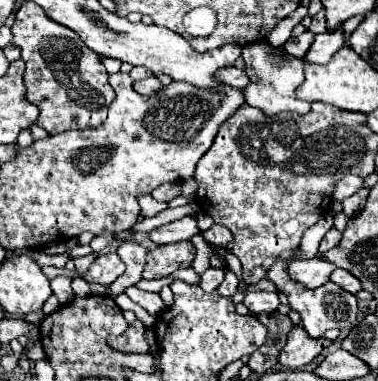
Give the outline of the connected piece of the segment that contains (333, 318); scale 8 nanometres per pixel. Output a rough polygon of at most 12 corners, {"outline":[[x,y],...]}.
{"outline":[[278,260],[268,278],[312,338],[354,326],[356,296],[334,282],[308,290]]}

